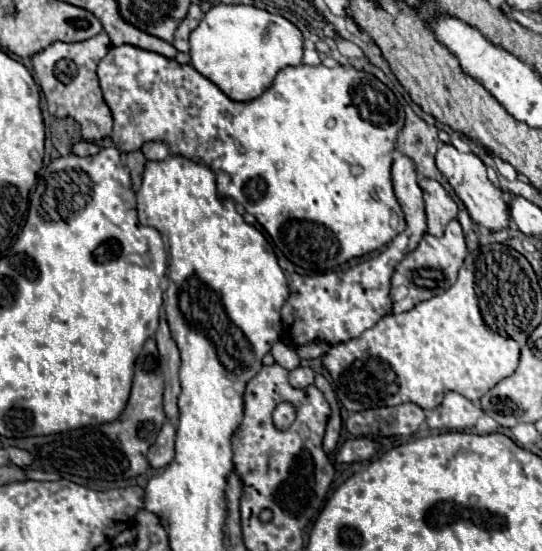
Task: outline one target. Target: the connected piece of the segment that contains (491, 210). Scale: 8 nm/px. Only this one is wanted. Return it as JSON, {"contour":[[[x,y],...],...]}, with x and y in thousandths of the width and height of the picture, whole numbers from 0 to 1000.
{"contour":[[[812,261],[808,276],[804,276],[804,305],[823,319],[827,334],[838,341],[841,356],[856,367],[856,374],[863,377],[875,403],[882,403],[904,417],[923,417],[923,414],[937,410],[937,399],[941,399],[937,370],[934,370],[926,348],[900,330],[897,301],[878,279],[871,279],[871,276],[852,279],[834,261]]]}

